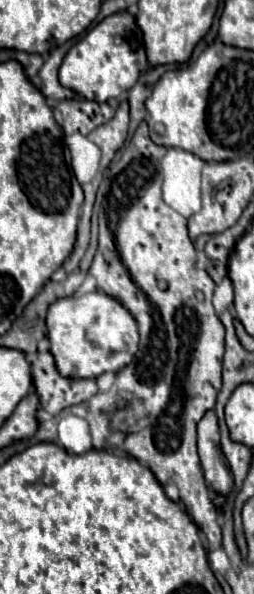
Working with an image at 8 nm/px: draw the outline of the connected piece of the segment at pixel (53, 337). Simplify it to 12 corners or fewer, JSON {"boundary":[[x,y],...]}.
{"boundary":[[99,289],[47,311],[57,369],[95,379],[131,363],[137,321]]}

